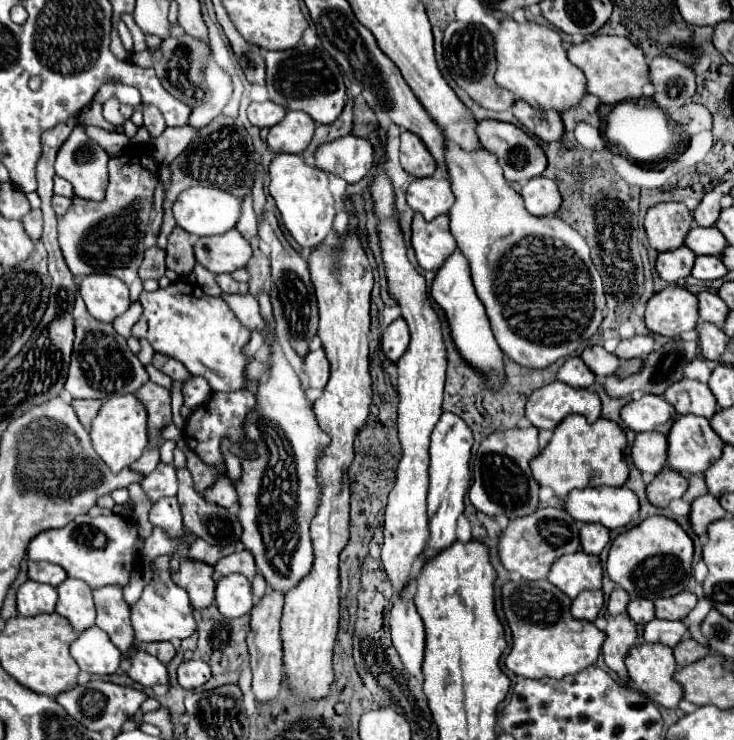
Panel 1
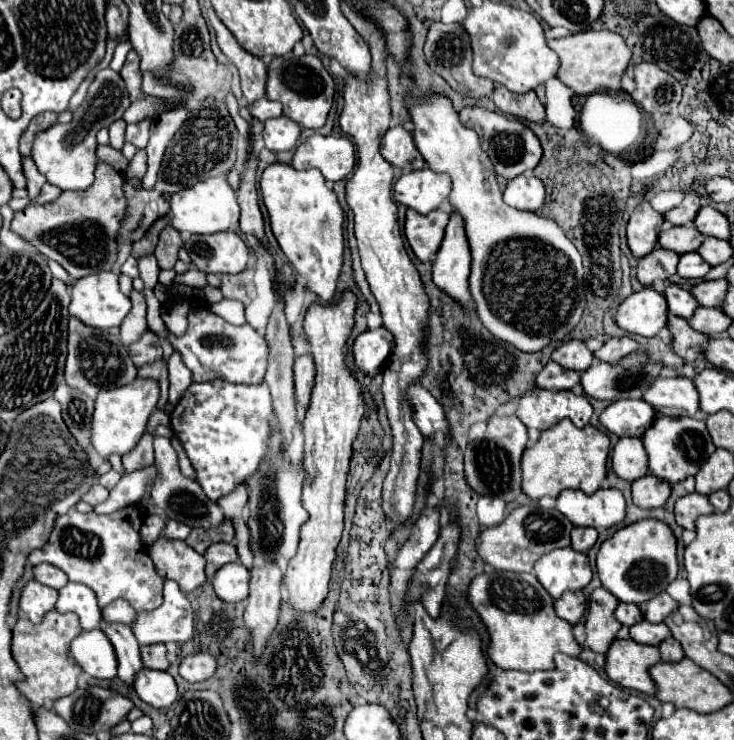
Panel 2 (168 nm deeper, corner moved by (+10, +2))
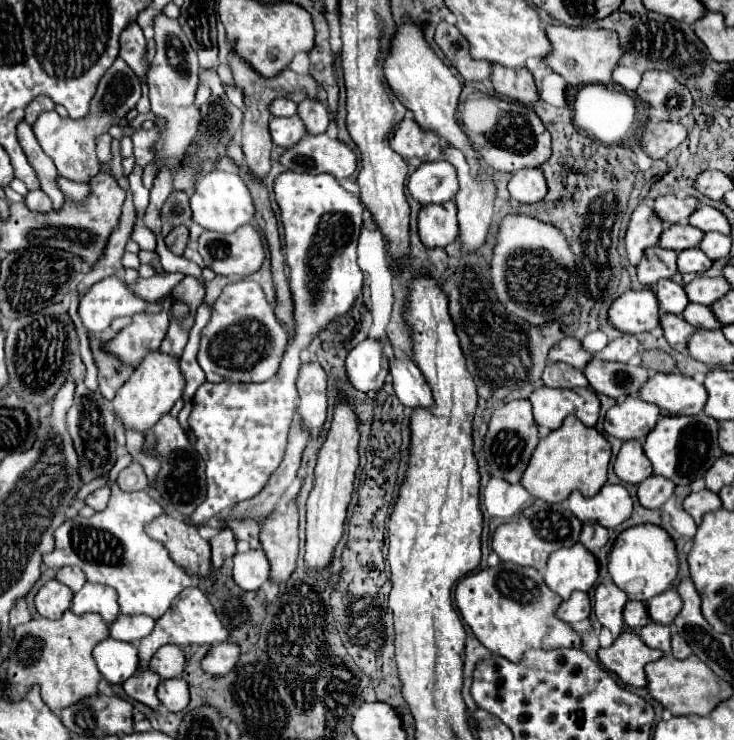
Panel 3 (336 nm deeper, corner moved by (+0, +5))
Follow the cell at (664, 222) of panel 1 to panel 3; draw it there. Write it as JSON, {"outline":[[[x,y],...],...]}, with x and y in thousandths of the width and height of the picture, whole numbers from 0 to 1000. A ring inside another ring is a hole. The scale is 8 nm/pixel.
{"outline":[[[871,276],[860,292],[851,319],[854,349],[862,359],[873,354],[876,341],[881,335],[898,330],[901,314],[903,314],[903,300],[898,297],[898,292],[892,292],[892,284],[881,276]]]}

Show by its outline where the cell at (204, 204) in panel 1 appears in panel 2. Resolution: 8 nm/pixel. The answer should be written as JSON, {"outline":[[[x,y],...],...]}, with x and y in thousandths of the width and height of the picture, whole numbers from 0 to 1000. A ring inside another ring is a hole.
{"outline":[[[285,239],[279,245],[271,245],[266,247],[266,253],[255,253],[241,264],[236,264],[233,269],[233,304],[241,312],[298,315],[309,312],[323,299],[326,299],[323,264],[307,239]]]}

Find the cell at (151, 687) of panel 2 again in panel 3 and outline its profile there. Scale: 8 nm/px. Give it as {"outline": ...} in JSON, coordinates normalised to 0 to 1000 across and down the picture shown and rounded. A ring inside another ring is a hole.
{"outline":[[[249,916],[238,919],[219,919],[214,930],[217,949],[230,959],[230,962],[247,962],[257,951],[257,930]]]}

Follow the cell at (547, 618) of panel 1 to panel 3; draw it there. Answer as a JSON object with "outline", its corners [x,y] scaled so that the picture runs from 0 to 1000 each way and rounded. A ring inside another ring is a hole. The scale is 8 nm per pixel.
{"outline":[[[683,759],[674,768],[644,773],[620,795],[620,816],[650,865],[672,884],[696,895],[713,892],[713,884],[723,876],[751,878],[792,873],[789,857],[756,832],[764,814],[764,805],[745,795],[740,778],[729,768],[713,768],[699,759]]]}

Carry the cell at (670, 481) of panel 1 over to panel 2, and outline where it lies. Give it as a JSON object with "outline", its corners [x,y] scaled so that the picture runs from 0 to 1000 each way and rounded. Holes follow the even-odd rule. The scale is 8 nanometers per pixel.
{"outline":[[[879,642],[860,653],[862,680],[873,688],[895,688],[903,685],[914,669],[914,655],[906,647],[895,647],[892,642]]]}

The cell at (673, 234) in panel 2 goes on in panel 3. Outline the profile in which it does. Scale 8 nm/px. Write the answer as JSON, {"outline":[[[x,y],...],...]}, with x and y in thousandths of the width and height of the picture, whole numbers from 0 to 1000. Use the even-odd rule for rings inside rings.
{"outline":[[[911,303],[906,305],[898,332],[901,335],[911,335],[920,341],[928,338],[939,338],[939,335],[950,335],[958,324],[960,314],[952,314],[952,308],[941,308],[941,303]]]}

